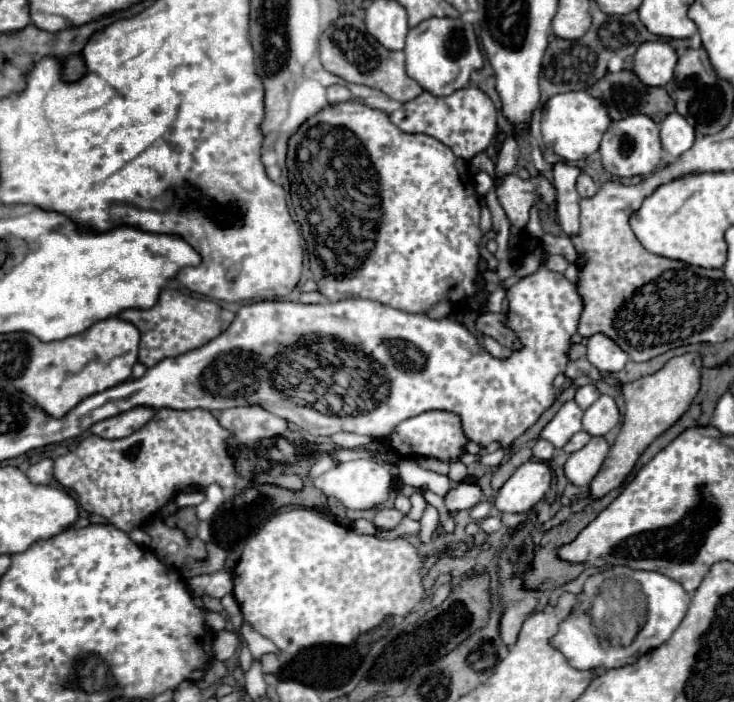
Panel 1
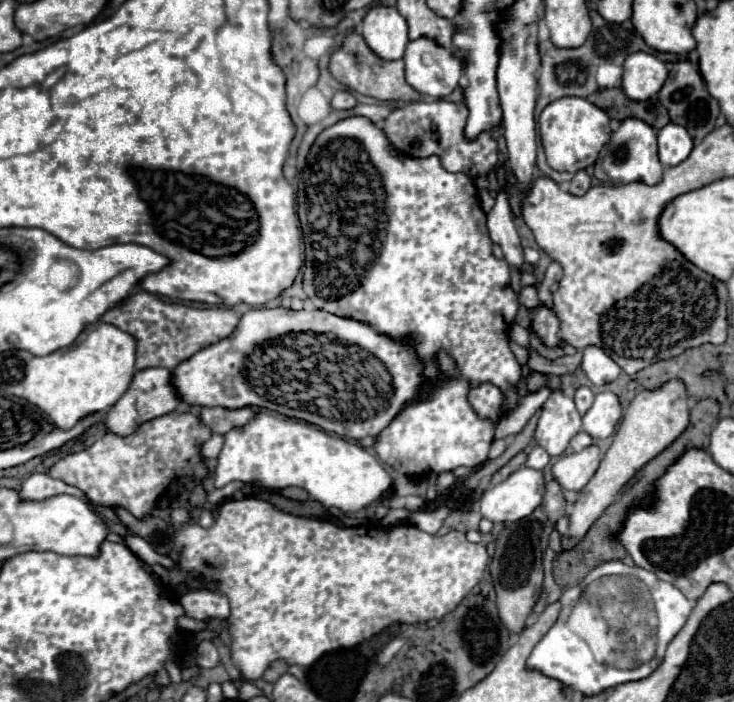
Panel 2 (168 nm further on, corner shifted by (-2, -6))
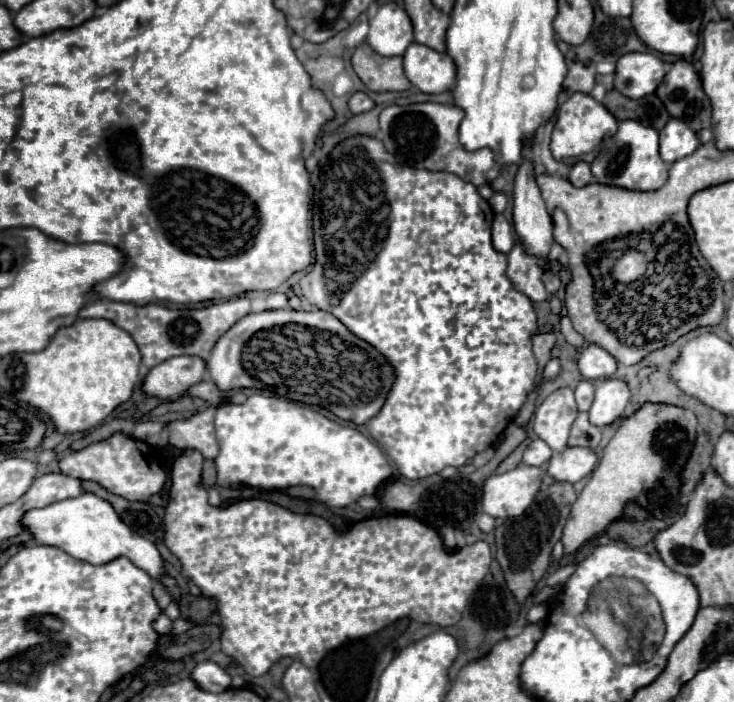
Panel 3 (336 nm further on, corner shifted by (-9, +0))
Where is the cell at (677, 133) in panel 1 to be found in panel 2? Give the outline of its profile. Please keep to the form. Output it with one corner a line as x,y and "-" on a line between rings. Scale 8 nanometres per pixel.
667,123
659,129
659,159
667,165
677,165
689,157
693,149
693,139
685,127
677,123

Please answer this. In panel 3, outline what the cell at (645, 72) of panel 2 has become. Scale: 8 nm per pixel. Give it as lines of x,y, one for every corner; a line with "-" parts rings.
626,53
616,61
614,89
630,99
642,99
656,91
664,73
662,61
652,53

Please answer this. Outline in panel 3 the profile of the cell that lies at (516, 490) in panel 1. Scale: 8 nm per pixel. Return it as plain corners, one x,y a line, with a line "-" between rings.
518,465
516,469
490,475
484,481
484,495
482,495
482,509
490,517
518,517
528,509
536,489
542,485
542,469
530,465

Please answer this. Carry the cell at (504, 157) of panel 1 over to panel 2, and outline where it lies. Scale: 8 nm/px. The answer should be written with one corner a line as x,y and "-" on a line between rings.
499,189
495,207
487,213
487,229
489,229
491,241
503,249
505,259
513,267
521,267
523,265
523,247
519,243
519,235
513,225
509,195
505,189

